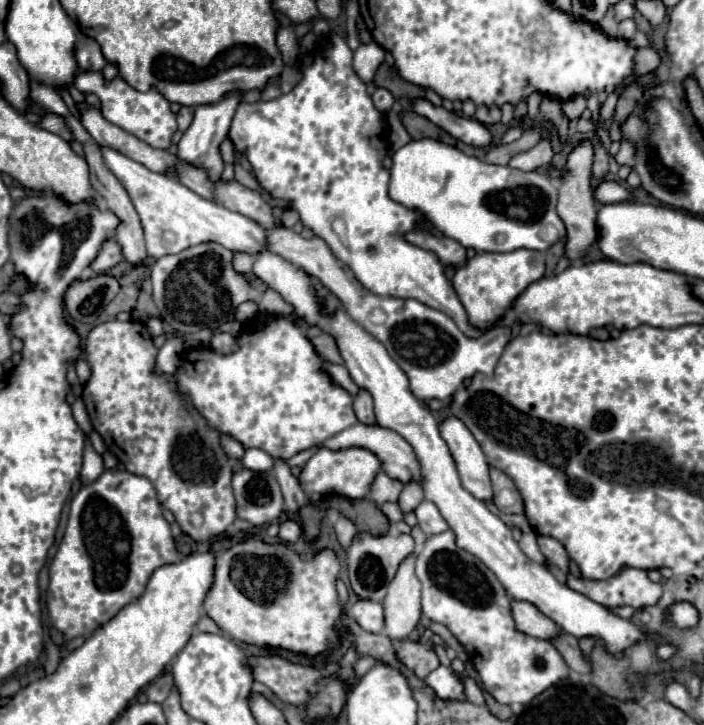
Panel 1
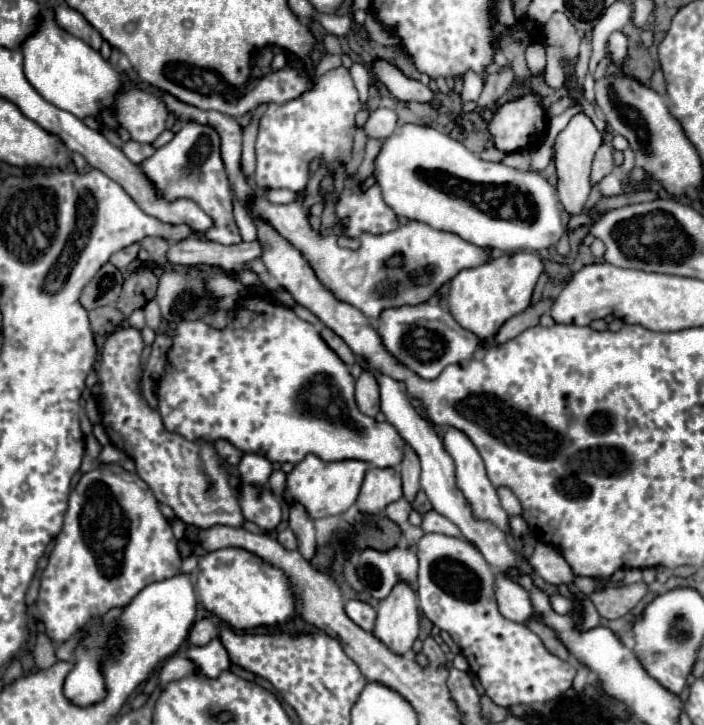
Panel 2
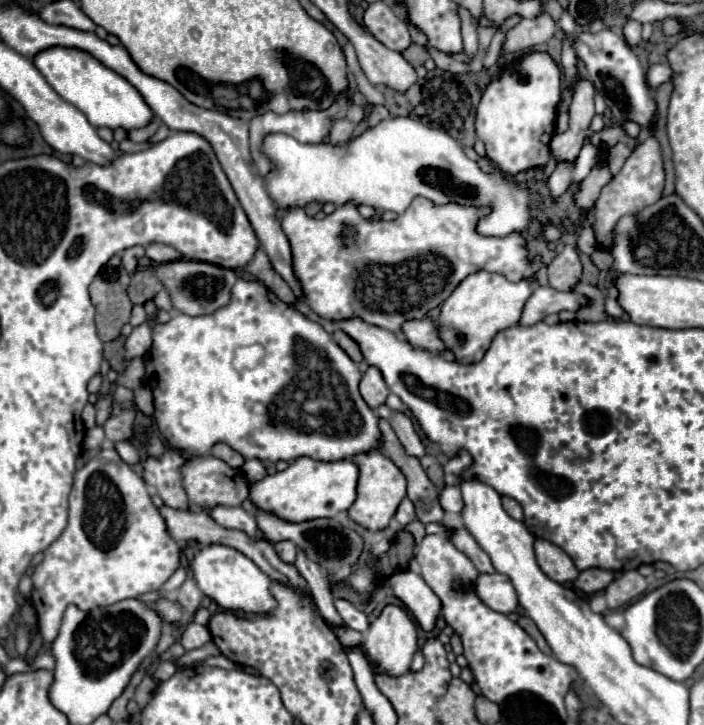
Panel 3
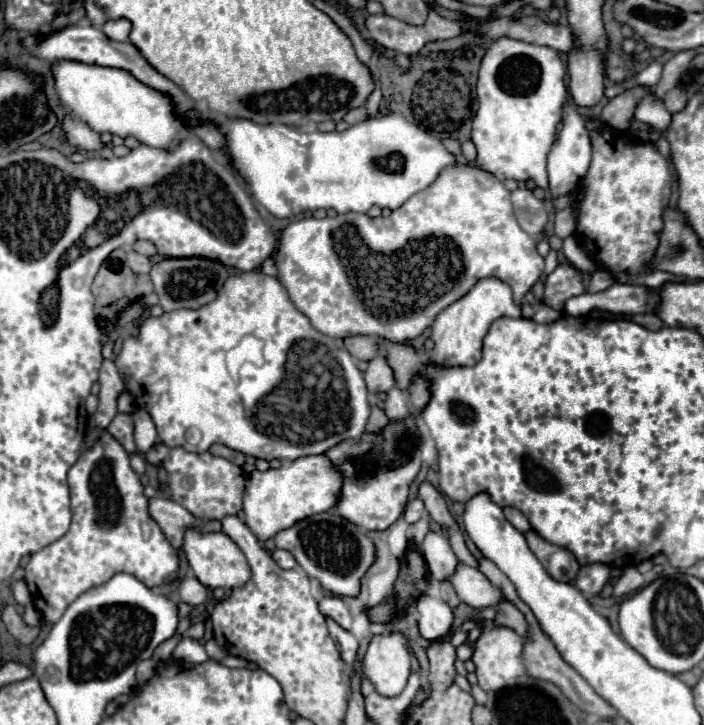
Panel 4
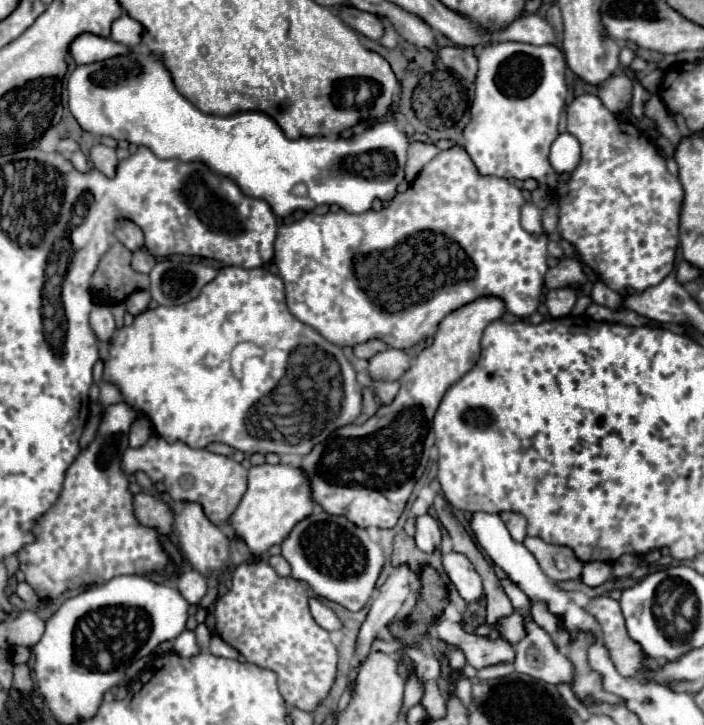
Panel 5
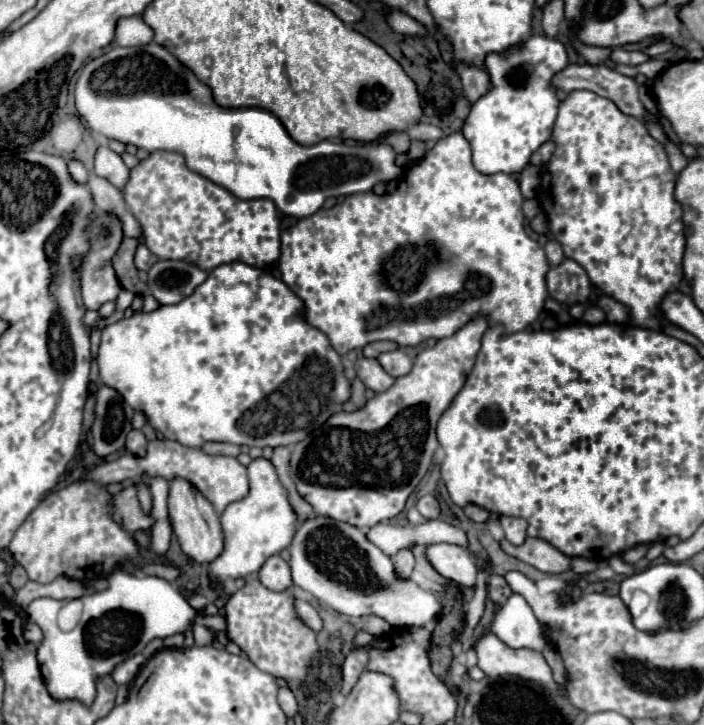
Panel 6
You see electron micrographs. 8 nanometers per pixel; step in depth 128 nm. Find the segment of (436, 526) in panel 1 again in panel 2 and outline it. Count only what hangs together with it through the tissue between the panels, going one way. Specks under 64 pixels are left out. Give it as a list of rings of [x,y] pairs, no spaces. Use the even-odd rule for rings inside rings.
[[[428,510],[422,514],[422,530],[428,532],[440,532],[440,534],[448,534],[448,536],[460,536],[460,530],[456,528],[456,524],[452,524],[448,518],[444,518],[442,514],[438,514],[436,510]]]

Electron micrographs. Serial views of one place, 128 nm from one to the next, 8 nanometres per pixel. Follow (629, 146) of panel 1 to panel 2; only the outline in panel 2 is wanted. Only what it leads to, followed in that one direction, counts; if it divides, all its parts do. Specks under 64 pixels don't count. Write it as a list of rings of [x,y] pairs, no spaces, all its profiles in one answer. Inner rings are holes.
[[[600,148],[596,152],[594,164],[592,164],[592,184],[600,182],[606,174],[614,170],[614,158],[612,158],[612,148]]]

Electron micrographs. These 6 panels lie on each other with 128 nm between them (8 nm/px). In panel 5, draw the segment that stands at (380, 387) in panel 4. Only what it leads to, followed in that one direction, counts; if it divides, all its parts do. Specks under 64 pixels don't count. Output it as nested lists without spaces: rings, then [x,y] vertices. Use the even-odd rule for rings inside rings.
[[[388,348],[386,352],[380,352],[368,360],[368,376],[376,382],[394,382],[400,380],[402,374],[410,368],[410,358],[402,350]]]

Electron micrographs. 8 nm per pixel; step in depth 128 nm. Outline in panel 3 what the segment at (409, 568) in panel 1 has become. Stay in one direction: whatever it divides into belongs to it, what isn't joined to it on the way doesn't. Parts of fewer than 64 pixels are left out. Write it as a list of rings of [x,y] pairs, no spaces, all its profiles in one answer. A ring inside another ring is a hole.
[[[388,604],[378,614],[378,618],[370,624],[364,646],[368,648],[368,654],[372,656],[372,660],[376,660],[376,666],[380,668],[380,672],[392,672],[392,676],[400,676],[400,672],[406,672],[410,668],[412,656],[418,650],[416,640],[418,640],[416,622],[408,614],[408,610],[400,604]]]

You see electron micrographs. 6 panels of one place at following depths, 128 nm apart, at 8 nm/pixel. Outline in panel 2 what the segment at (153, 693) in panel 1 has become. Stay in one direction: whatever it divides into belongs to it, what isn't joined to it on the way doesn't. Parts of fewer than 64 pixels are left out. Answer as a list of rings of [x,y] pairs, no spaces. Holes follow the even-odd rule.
[[[176,654],[170,660],[166,660],[164,666],[160,668],[160,672],[158,672],[158,686],[164,690],[170,682],[180,680],[180,678],[184,678],[188,674],[194,674],[192,664],[188,664],[188,658]]]

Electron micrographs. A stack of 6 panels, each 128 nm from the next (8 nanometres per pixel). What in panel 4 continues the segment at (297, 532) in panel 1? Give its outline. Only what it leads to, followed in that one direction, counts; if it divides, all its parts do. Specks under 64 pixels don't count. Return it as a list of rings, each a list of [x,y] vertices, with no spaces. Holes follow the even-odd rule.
[[[276,548],[276,550],[272,552],[272,558],[274,558],[276,564],[278,564],[280,568],[284,568],[284,570],[290,570],[290,568],[296,568],[296,566],[298,566],[296,558],[294,558],[288,550],[280,550],[280,548]]]

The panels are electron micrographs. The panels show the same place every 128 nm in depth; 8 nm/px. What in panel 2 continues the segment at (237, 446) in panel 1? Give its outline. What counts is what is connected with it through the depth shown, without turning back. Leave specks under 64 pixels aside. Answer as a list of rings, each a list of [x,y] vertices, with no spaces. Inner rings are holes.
[[[216,440],[216,442],[214,442],[214,448],[216,448],[218,456],[220,456],[226,464],[236,466],[236,464],[240,462],[240,458],[242,458],[242,452],[240,452],[236,446],[232,446],[230,442],[226,442],[226,440]]]

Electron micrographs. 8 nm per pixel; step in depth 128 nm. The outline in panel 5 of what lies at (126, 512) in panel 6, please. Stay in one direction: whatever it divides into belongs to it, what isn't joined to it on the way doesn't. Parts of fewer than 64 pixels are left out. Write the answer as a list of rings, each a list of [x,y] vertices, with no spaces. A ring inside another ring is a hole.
[[[148,492],[136,494],[134,508],[136,508],[136,518],[140,520],[140,524],[156,528],[162,536],[170,536],[174,532],[174,516],[176,514],[158,496],[152,496]]]

